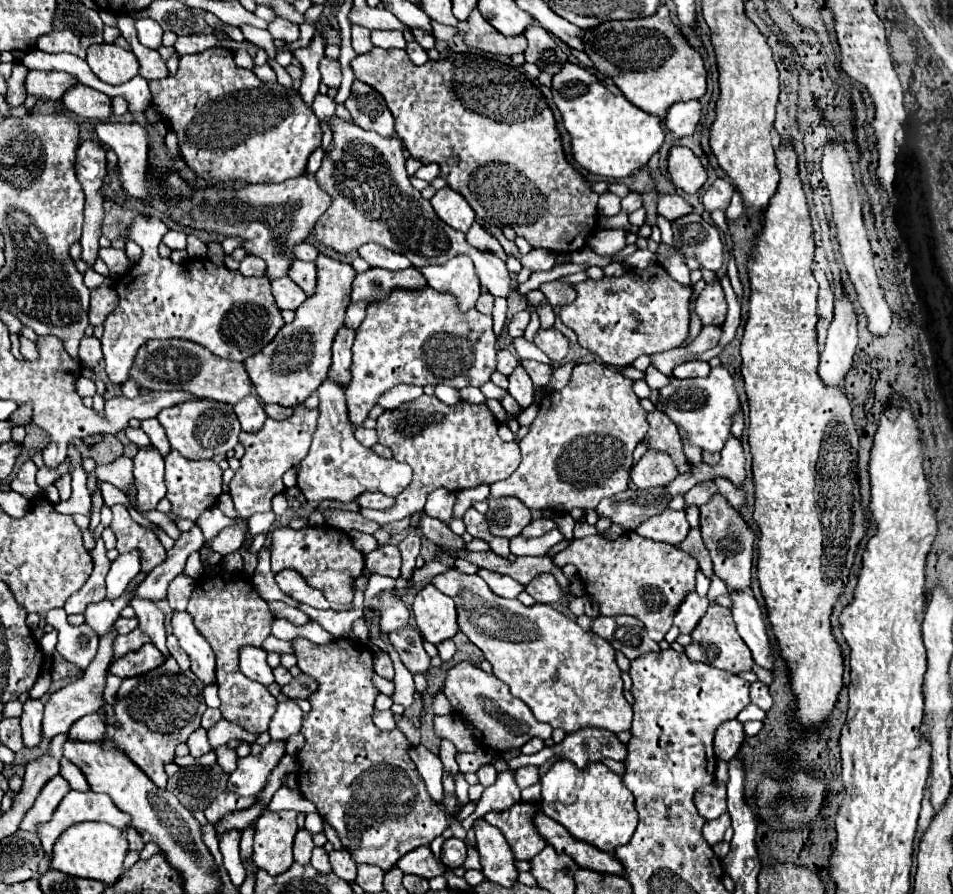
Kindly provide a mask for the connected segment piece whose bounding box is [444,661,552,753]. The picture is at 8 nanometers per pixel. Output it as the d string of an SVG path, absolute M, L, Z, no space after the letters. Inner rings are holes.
M466 661L454 665L448 671L444 695L452 703L454 713L458 713L458 717L466 723L466 727L472 731L472 735L484 749L504 753L506 749L520 749L532 737L550 737L552 727L540 723L524 701L512 697L510 689L496 675L484 673L480 667L470 665Z

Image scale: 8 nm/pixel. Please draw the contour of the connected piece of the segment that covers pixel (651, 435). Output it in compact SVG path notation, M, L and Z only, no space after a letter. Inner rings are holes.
M662 411L648 413L648 421L650 421L650 431L646 435L648 447L668 451L668 455L678 465L680 473L690 471L690 463L686 461L686 457L682 453L682 441L680 441L680 435L676 431L676 425Z

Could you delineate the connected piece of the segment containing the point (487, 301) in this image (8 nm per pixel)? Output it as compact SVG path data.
M482 293L476 301L476 309L480 313L486 313L486 315L492 315L492 307L494 307L494 295L492 293Z

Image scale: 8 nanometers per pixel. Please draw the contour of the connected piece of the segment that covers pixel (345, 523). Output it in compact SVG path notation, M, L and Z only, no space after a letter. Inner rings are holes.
M332 511L328 517L328 523L332 527L338 527L342 531L358 530L363 533L376 533L380 525L374 521L364 519L360 513L350 513L350 511Z

